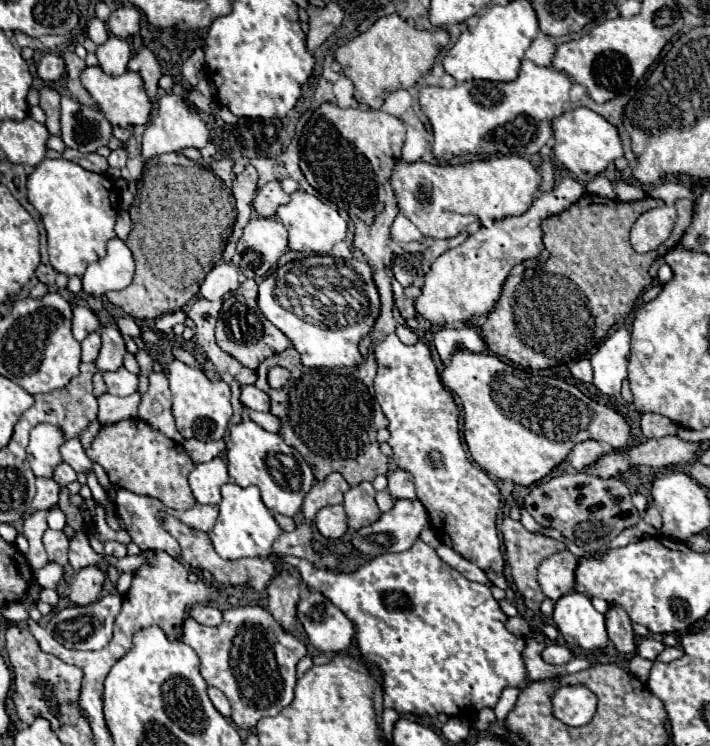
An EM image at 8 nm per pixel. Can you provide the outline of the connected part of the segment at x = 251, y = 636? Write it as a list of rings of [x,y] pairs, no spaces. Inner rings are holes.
[[[240,604],[236,608],[224,610],[222,616],[224,620],[216,628],[202,626],[196,620],[186,618],[180,630],[180,638],[184,644],[196,650],[200,658],[200,674],[204,676],[208,686],[214,686],[226,694],[232,706],[232,722],[242,730],[252,730],[260,718],[276,716],[292,702],[296,686],[296,664],[300,658],[306,656],[306,646],[292,632],[286,632],[272,618],[272,614],[258,604]]]

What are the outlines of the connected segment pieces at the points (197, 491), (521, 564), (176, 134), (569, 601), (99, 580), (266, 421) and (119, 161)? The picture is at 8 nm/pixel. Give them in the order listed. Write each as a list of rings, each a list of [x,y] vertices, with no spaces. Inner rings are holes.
[[[214,458],[208,464],[196,464],[196,468],[188,476],[188,484],[192,488],[194,498],[200,504],[220,504],[220,488],[230,482],[226,464],[222,458]]]
[[[504,518],[502,526],[500,526],[500,532],[502,532],[502,540],[504,540],[504,548],[506,548],[506,560],[508,560],[508,568],[510,568],[510,574],[512,574],[512,582],[518,590],[518,594],[522,594],[524,598],[524,604],[526,608],[538,612],[540,610],[540,604],[542,600],[546,598],[538,586],[538,580],[536,580],[536,568],[538,564],[556,554],[556,552],[562,552],[566,550],[566,544],[560,542],[560,540],[554,540],[554,538],[548,538],[548,536],[540,536],[540,534],[532,534],[528,532],[520,522],[516,520],[510,520],[510,518]]]
[[[164,94],[158,102],[158,116],[152,120],[152,124],[146,126],[144,138],[142,138],[142,156],[148,160],[152,156],[164,154],[164,152],[182,152],[184,148],[204,148],[210,140],[208,128],[202,122],[196,108],[176,94]]]
[[[580,592],[564,594],[554,604],[554,624],[568,644],[578,644],[584,650],[604,648],[608,642],[604,616],[596,612],[590,598]]]
[[[88,566],[88,568],[82,568],[72,584],[70,584],[70,600],[78,606],[86,606],[86,604],[92,604],[98,600],[100,592],[102,592],[102,584],[106,580],[106,574],[98,568],[98,566]]]
[[[250,410],[250,418],[268,432],[276,432],[276,434],[280,432],[280,420],[276,420],[276,416],[272,416],[270,412],[254,412],[254,410]]]
[[[118,148],[118,150],[114,150],[114,152],[110,152],[110,156],[108,156],[108,164],[112,166],[112,168],[124,168],[126,166],[126,150],[124,148]]]

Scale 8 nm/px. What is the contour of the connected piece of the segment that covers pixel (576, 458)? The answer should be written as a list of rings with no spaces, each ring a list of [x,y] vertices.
[[[584,440],[572,448],[572,452],[568,454],[568,460],[576,470],[582,470],[582,468],[590,466],[594,460],[598,460],[602,454],[604,454],[604,450],[600,448],[600,444],[596,440]]]

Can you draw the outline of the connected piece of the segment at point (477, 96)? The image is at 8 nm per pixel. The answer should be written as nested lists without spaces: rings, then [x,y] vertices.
[[[522,62],[520,74],[512,82],[474,80],[454,88],[422,86],[420,106],[434,130],[432,152],[438,162],[452,158],[486,158],[494,154],[516,154],[530,158],[552,138],[550,120],[564,112],[572,80],[564,72]]]

